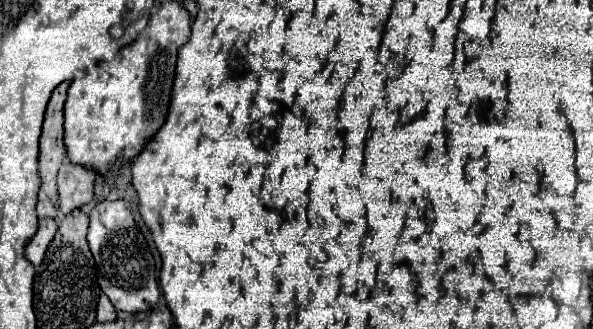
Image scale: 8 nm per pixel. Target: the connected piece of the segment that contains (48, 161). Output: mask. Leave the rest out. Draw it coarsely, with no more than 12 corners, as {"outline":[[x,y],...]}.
{"outline":[[69,82],[47,104],[39,138],[41,190],[59,206],[57,170],[67,158],[63,104]]}

